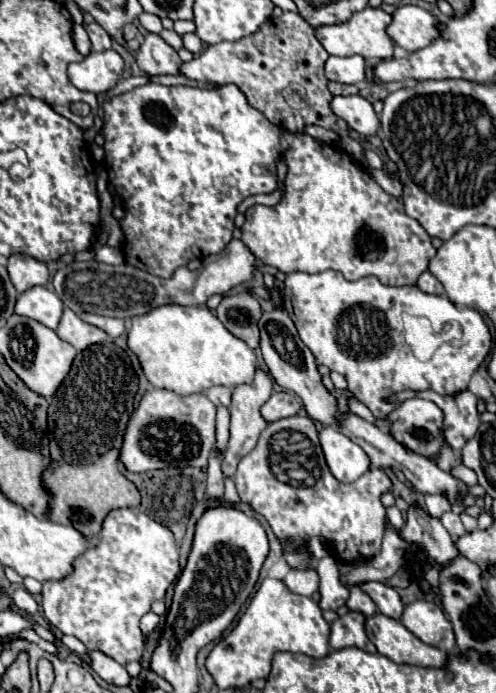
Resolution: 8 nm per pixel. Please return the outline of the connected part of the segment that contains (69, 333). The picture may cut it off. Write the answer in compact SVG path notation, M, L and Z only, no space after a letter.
M64 309L60 325L56 329L58 337L68 341L70 345L74 345L78 351L94 345L94 343L102 343L108 339L108 335L102 329L96 329L94 325L88 325L86 321L82 321L74 311Z

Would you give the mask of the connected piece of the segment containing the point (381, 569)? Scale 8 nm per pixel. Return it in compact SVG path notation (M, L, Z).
M386 519L386 533L384 533L384 543L386 549L380 551L372 561L362 563L362 565L354 565L354 571L348 575L342 575L342 583L344 585L352 585L356 581L382 581L386 583L396 571L398 567L406 561L406 555L410 553L410 545L398 537L396 529L390 525L390 521Z

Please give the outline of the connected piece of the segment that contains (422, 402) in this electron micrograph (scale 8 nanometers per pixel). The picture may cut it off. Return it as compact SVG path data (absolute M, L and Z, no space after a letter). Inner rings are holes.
M408 399L408 401L402 401L388 417L388 421L392 421L392 437L402 443L404 447L424 455L424 457L438 457L438 467L444 469L444 471L450 471L456 463L460 463L456 457L454 457L454 451L444 443L444 437L442 437L442 421L444 421L444 415L440 413L440 407L434 405L432 401L426 401L426 399Z

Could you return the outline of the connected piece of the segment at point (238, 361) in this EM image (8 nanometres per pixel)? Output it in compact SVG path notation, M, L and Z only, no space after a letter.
M162 305L146 315L132 317L128 347L136 353L146 379L154 387L170 389L178 395L202 393L214 385L252 383L256 371L254 351L234 337L208 307Z

